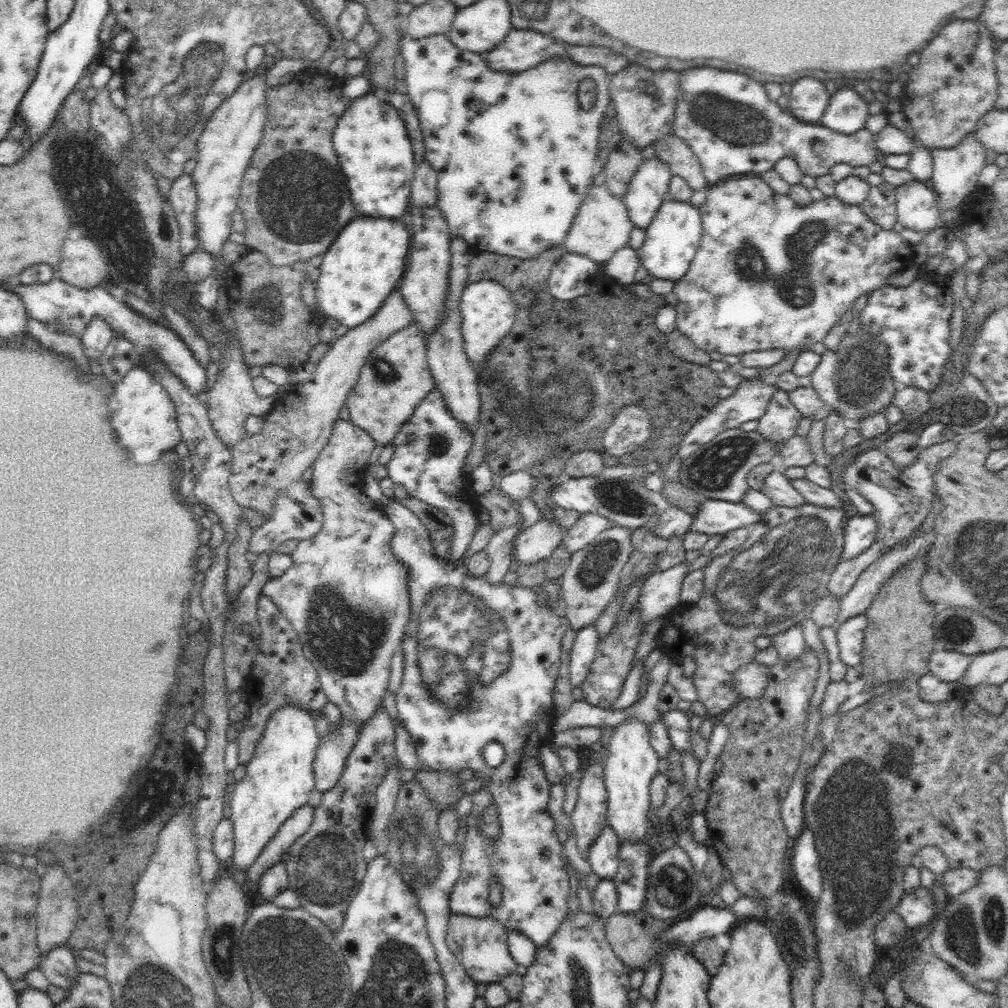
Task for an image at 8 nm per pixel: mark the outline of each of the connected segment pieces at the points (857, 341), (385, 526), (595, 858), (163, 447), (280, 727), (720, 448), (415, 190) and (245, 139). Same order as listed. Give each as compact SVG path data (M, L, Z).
M860 329L855 335L846 333L838 350L826 350L819 365L812 371L811 382L821 399L841 414L848 428L857 427L858 421L884 411L893 404L899 388L889 371L887 344L872 338Z
M341 419L335 422L328 444L320 451L319 457L312 465L313 470L310 480L313 495L319 500L319 506L322 509L323 523L321 529L312 538L298 542L297 547L291 552L293 558L292 566L282 576L266 581L261 590L261 594L265 594L270 600L273 600L280 612L291 622L302 645L304 656L317 670L318 678L322 690L326 693L327 700L334 702L340 708L342 716L348 720L356 721L360 728L365 725L365 722L370 717L373 717L375 710L382 705L384 696L389 694L387 688L388 682L390 682L390 660L392 660L392 655L395 653L399 642L403 641L405 628L411 615L411 600L407 583L409 568L404 564L404 561L394 556L394 552L390 548L390 543L395 533L395 526L383 511L382 506L374 503L364 493L363 489L368 457L372 454L376 445L375 440L354 423Z
M606 824L595 838L588 853L591 869L600 879L613 880L619 867L619 848L621 840L610 825Z
M141 363L129 370L114 386L114 394L108 404L110 420L120 438L120 446L124 448L124 454L132 456L138 464L158 460L163 452L174 450L181 441L174 403L147 365Z
M292 703L270 715L254 756L246 764L246 776L235 784L230 802L235 842L232 860L240 870L248 870L284 821L306 806L316 789L313 763L320 744L316 721L316 714Z
M739 427L728 429L705 445L700 445L683 460L678 480L708 499L740 502L745 492L750 489L747 481L748 471L759 464L768 463L776 450L775 442L766 440L759 430L745 432Z
M424 158L415 170L411 184L410 205L433 206L437 204L437 172Z
M260 70L252 78L244 79L234 94L212 112L197 142L197 163L190 174L198 197L196 236L199 246L218 258L233 232L232 214L241 195L242 179L264 132L267 117L265 78L264 71Z

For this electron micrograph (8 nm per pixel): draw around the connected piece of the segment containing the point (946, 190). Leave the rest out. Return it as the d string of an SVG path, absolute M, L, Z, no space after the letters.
M970 132L952 148L931 149L933 156L933 173L929 180L930 185L937 192L938 203L942 212L945 210L959 211L966 196L978 190L978 176L986 166L985 148Z

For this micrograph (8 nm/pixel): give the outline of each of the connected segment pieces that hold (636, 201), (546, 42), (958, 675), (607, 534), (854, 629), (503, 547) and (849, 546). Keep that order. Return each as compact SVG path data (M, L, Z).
M657 156L643 159L622 197L634 227L645 229L650 226L662 201L668 198L673 175L669 166Z
M512 29L484 58L490 69L518 74L548 59L568 57L565 42L528 29Z
M934 651L929 658L929 673L940 680L954 682L960 680L971 663L971 656L954 651Z
M608 527L582 550L574 552L569 565L560 576L562 598L566 602L566 617L572 632L594 625L619 590L621 570L633 554L631 543L632 531L621 527Z
M859 614L847 618L846 622L836 628L839 657L847 667L853 666L858 669L861 664L866 625L867 618L863 614Z
M521 522L494 532L489 540L485 552L489 557L489 569L485 574L488 582L500 584L504 580L504 574L508 572L512 564L512 553L515 551L514 539L521 531Z
M857 514L844 521L844 545L841 559L856 558L865 551L876 538L877 522L872 514Z

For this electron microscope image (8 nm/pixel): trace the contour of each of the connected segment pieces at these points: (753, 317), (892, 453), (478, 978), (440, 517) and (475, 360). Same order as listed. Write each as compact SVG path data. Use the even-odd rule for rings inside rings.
M762 177L740 178L718 183L712 188L706 189L706 200L699 208L703 231L694 259L688 268L688 273L674 284L673 292L678 297L676 304L677 318L676 329L685 336L694 347L706 352L718 352L722 355L735 354L740 357L744 353L762 351L767 349L786 350L811 350L815 343L823 342L832 330L832 326L840 321L840 318L853 308L856 299L870 294L878 287L888 286L890 276L900 272L908 265L913 264L915 251L913 246L906 242L900 232L881 228L872 222L861 205L848 204L839 200L834 194L820 201L812 201L806 206L800 206L788 195L778 194Z
M899 431L880 444L879 449L893 460L897 468L906 468L916 462L923 446L918 444L919 431Z
M451 912L445 941L476 983L500 982L515 972L516 961L511 957L507 938L509 931L491 916L472 917Z
M412 496L401 503L410 508L429 530L429 537L436 555L449 560L450 546L455 533L451 518L444 512L434 511L428 504L415 500Z
M494 280L469 282L462 292L460 311L462 312L462 337L469 361L478 372L486 357L500 344L500 340L512 329L516 315L516 303L508 288Z

